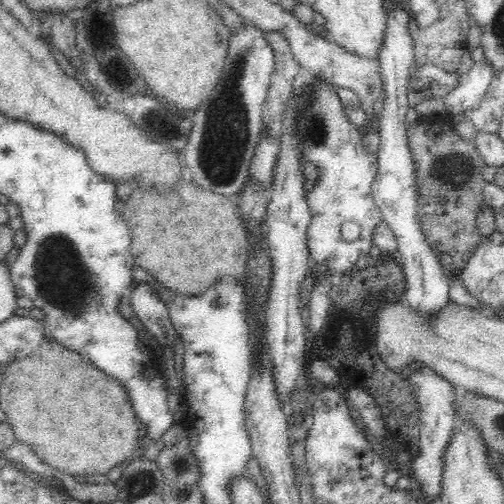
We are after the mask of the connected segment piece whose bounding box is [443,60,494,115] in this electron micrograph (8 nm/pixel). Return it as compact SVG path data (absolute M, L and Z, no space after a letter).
M481 60L463 74L458 84L445 96L445 110L452 114L462 114L479 104L478 100L485 96L487 88L494 78L492 67Z

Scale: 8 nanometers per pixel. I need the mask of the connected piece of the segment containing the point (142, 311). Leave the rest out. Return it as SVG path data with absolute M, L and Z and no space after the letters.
M140 282L131 288L129 296L130 307L144 329L154 336L162 348L169 345L174 350L179 336L171 324L167 305L160 299L159 293L150 284Z

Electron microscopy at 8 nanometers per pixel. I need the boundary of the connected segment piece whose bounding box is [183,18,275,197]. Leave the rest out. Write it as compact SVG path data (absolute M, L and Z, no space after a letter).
M242 18L242 28L236 28L236 32L231 34L228 40L225 66L218 79L218 84L214 86L208 100L204 100L200 104L200 108L191 113L191 133L183 148L184 162L186 162L194 182L202 188L207 188L216 194L227 197L235 196L244 185L245 179L249 176L249 166L255 148L259 143L263 104L267 97L269 82L275 66L274 53L264 36L264 32Z

